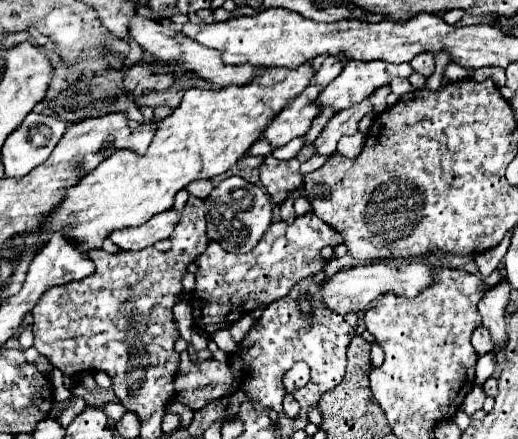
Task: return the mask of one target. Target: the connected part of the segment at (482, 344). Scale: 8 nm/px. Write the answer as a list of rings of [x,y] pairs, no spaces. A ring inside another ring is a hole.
[[[479,325],[479,327],[473,331],[473,335],[471,335],[471,343],[473,343],[473,347],[475,347],[475,351],[477,351],[479,355],[481,355],[481,353],[487,353],[487,351],[493,349],[489,331],[487,331],[483,325]]]

